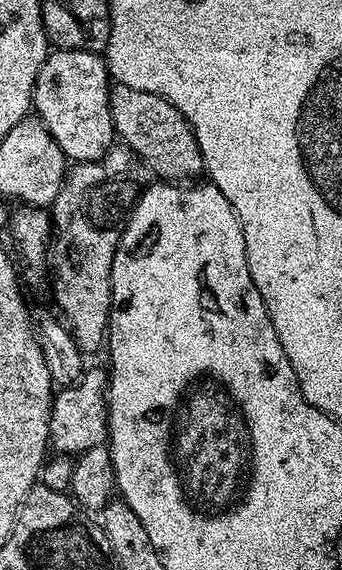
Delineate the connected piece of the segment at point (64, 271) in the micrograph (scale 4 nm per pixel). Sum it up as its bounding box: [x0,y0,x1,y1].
[50,141,139,355]

